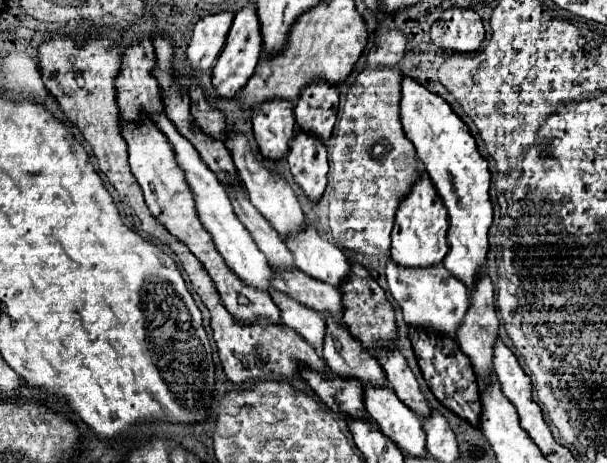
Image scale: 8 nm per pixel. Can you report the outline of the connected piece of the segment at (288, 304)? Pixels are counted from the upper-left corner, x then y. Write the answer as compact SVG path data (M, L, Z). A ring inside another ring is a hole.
M275 289L275 305L281 309L281 319L287 327L291 327L295 333L299 333L311 347L317 351L323 349L323 339L325 339L325 319L319 319L315 311L307 311L307 307L299 307L293 299L287 299L281 291Z

